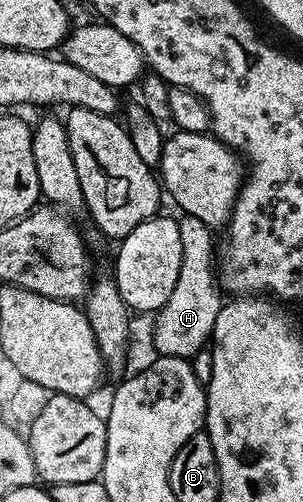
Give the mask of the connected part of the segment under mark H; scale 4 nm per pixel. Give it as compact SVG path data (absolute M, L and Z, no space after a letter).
M182 214L179 219L179 233L183 237L183 265L179 265L179 281L175 281L175 290L167 305L156 312L152 320L152 335L158 355L192 360L200 351L206 350L213 338L215 317L219 317L223 295L215 274L214 232L203 221L199 221L199 217Z

